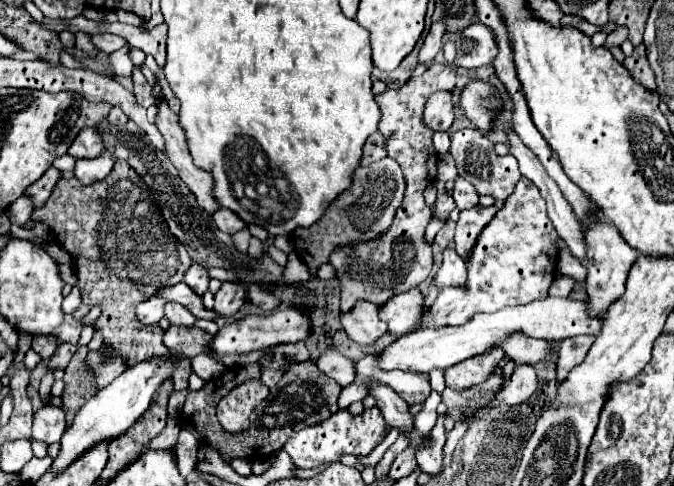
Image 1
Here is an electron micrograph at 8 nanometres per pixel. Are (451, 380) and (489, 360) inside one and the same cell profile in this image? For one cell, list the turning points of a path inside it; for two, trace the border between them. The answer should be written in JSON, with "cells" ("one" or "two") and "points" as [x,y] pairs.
{"cells":"one","points":[[473,378]]}

